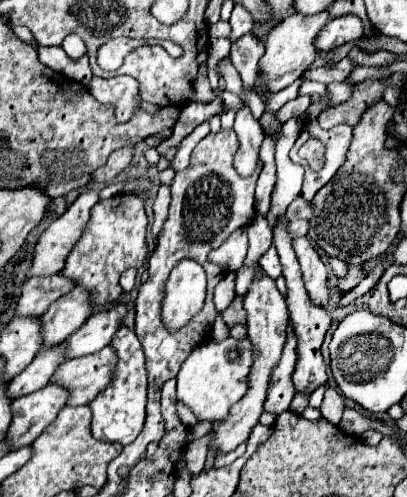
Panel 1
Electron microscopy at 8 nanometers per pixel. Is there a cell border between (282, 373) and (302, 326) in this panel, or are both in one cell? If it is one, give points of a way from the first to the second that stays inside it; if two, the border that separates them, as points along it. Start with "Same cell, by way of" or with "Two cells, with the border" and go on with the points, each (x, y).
Two cells, with the border (289, 323), (292, 325), (293, 333), (295, 334), (297, 340), (297, 360), (294, 368), (294, 373), (292, 376), (292, 386), (294, 386), (295, 392)

